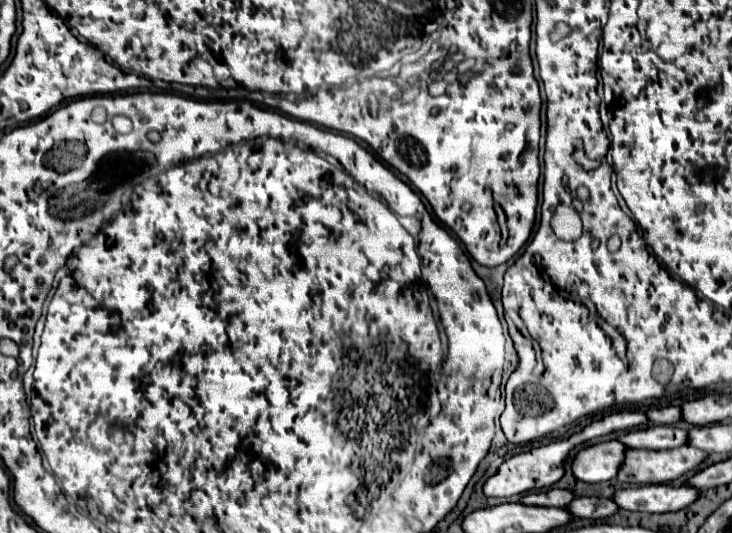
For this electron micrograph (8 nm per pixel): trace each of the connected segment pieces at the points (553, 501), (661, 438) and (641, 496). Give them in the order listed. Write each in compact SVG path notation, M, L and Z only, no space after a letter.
M552 488L552 490L546 490L546 492L532 492L532 494L524 496L520 502L522 504L532 504L532 506L558 506L558 508L566 508L574 498L576 498L576 494L572 490Z
M648 426L644 430L630 430L620 436L628 448L650 448L650 450L670 450L688 444L688 432L676 426Z
M652 484L640 488L628 488L616 492L612 498L624 510L638 510L650 514L678 512L694 504L700 498L700 490L692 486L670 486L670 484Z

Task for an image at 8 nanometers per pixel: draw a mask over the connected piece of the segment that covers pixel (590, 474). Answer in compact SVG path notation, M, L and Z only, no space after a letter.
M620 440L600 442L578 452L572 462L572 472L582 482L606 482L616 478L626 456L626 446Z

